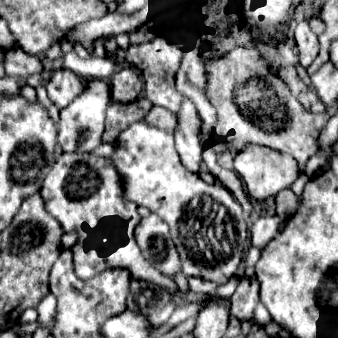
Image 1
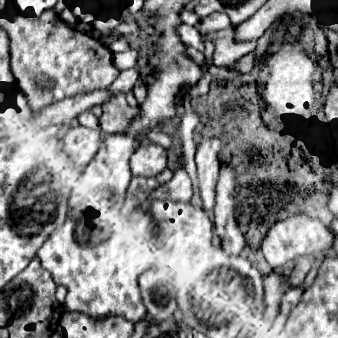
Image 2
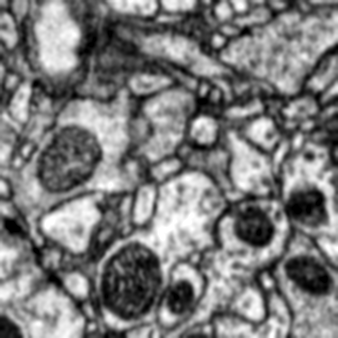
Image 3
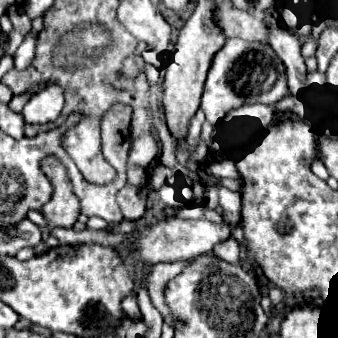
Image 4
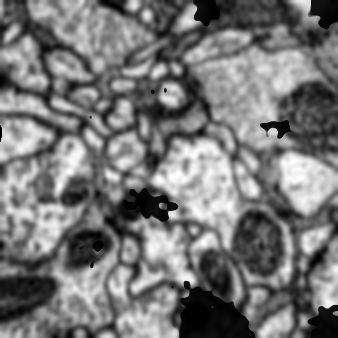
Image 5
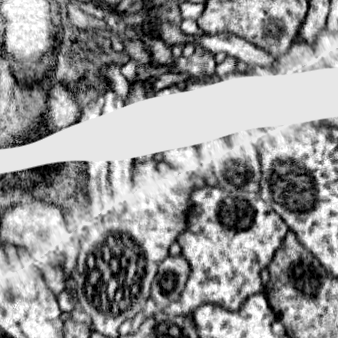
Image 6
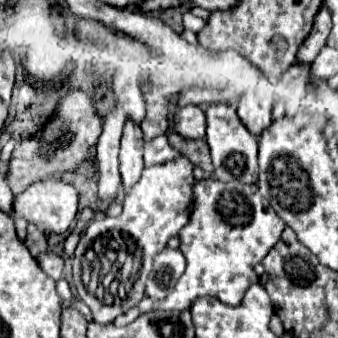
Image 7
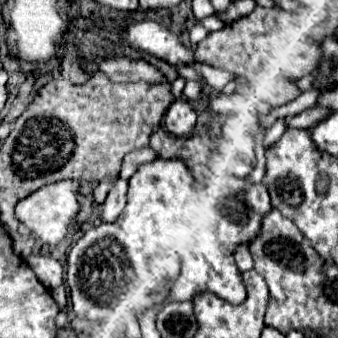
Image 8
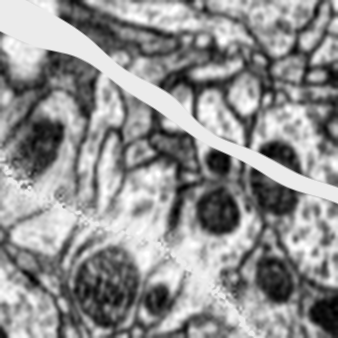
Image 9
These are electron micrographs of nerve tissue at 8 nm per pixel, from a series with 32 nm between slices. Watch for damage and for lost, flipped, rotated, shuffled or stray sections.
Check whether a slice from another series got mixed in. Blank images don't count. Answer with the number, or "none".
4

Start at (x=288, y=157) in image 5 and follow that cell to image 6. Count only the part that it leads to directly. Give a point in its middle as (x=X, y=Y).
(x=32, y=225)

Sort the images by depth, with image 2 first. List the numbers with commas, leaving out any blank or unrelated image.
2, 6, 7, 9, 1, 3, 8, 5

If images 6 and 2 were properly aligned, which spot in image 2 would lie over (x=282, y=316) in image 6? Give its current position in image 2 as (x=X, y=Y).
(x=45, y=332)

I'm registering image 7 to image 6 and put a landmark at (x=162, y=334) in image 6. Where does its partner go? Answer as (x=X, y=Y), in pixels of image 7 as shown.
(x=159, y=325)

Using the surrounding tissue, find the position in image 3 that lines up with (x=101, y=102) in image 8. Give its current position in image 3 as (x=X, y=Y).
(x=125, y=114)

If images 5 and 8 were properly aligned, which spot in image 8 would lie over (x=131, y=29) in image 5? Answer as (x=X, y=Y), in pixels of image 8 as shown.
(x=217, y=48)

